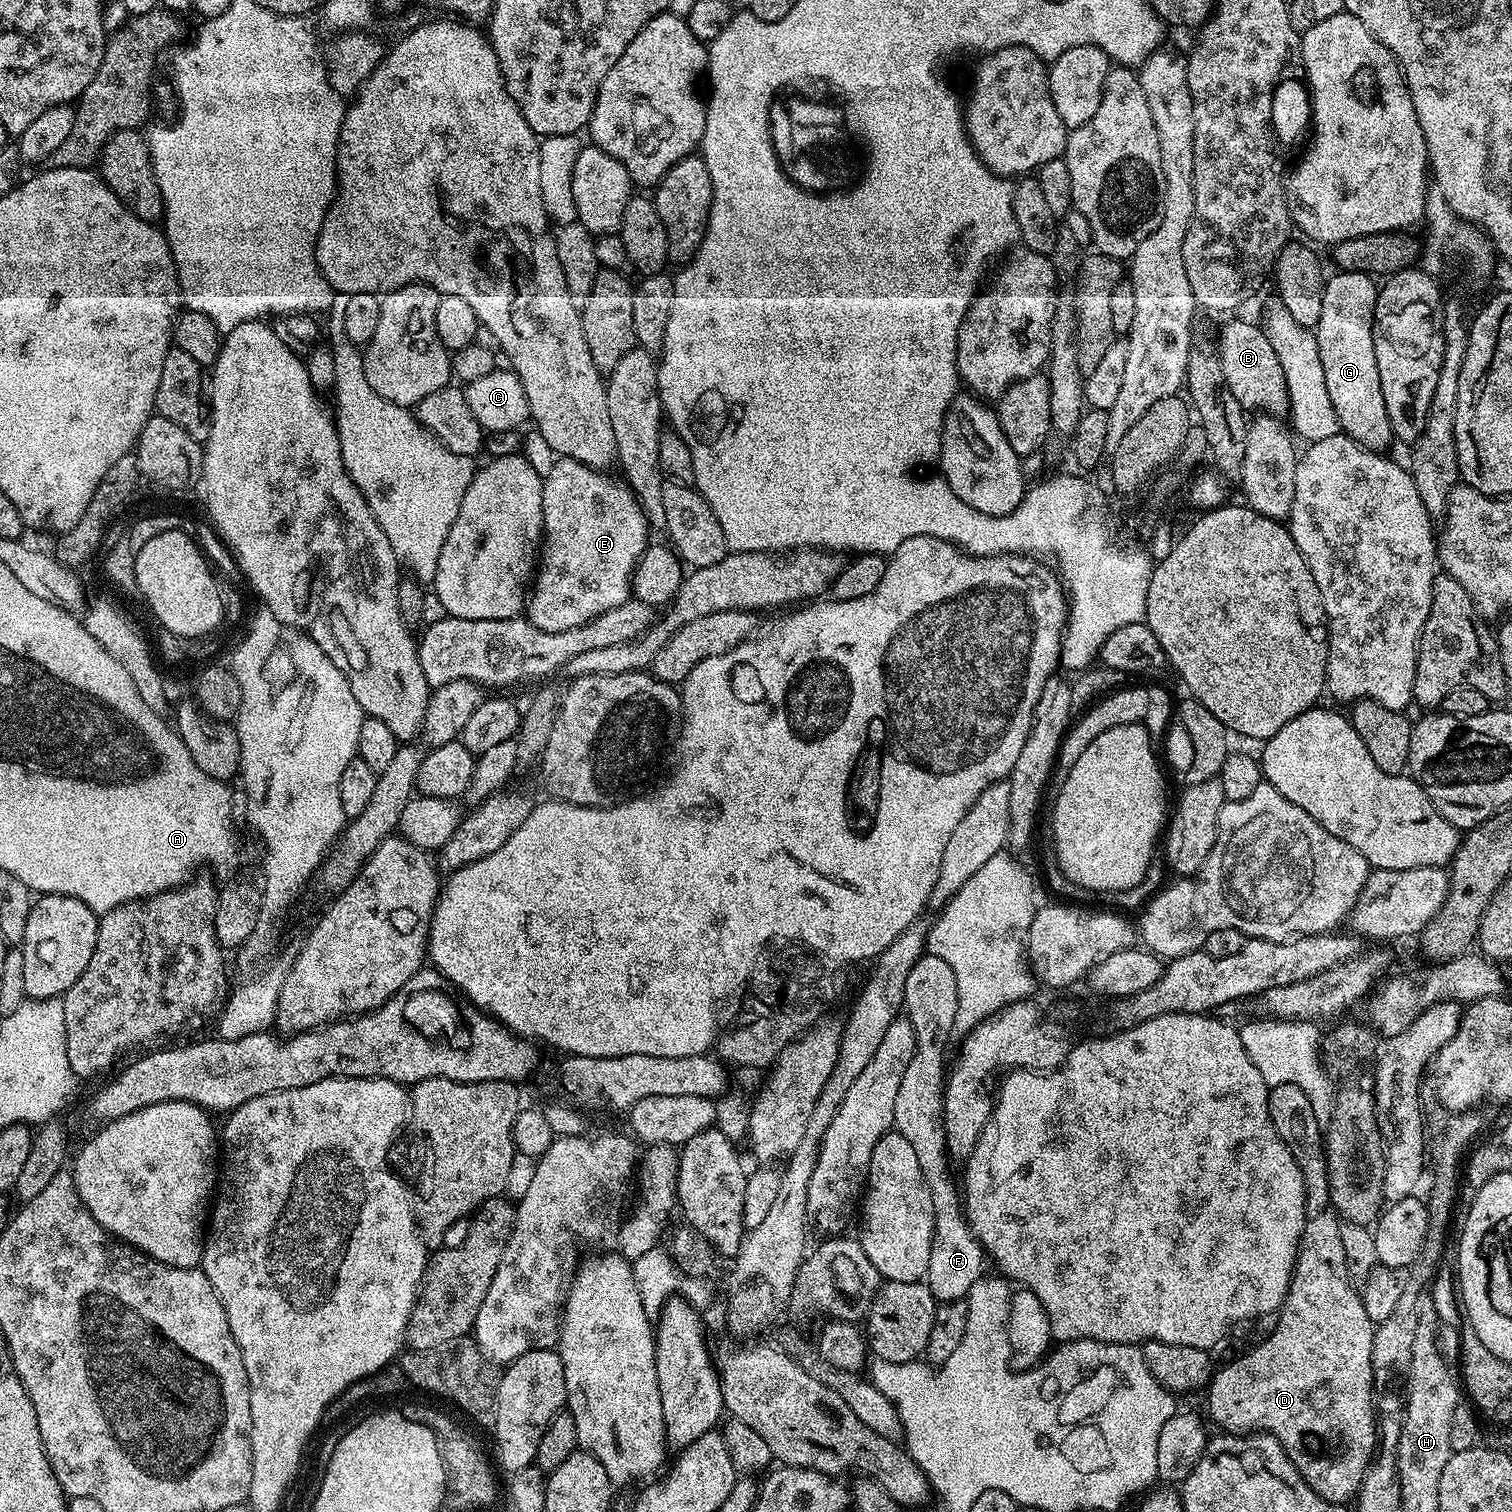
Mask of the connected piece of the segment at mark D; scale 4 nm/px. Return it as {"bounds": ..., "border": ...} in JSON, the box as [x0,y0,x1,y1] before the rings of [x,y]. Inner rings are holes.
{"bounds":[1207,1111,1378,1504],"border":[[[1315,1111],[1309,1112],[1288,1112],[1285,1116],[1275,1117],[1276,1129],[1286,1142],[1290,1154],[1294,1154],[1294,1162],[1298,1162],[1298,1170],[1302,1170],[1302,1182],[1304,1183],[1304,1229],[1300,1239],[1300,1251],[1296,1253],[1296,1269],[1292,1272],[1292,1281],[1288,1287],[1288,1293],[1284,1299],[1283,1306],[1280,1307],[1276,1316],[1276,1325],[1272,1331],[1263,1337],[1257,1348],[1249,1350],[1245,1356],[1240,1356],[1237,1360],[1229,1362],[1225,1368],[1217,1367],[1210,1377],[1207,1385],[1208,1392],[1208,1412],[1212,1415],[1212,1420],[1217,1424],[1217,1429],[1231,1430],[1236,1434],[1247,1434],[1250,1432],[1266,1432],[1274,1437],[1286,1450],[1290,1462],[1294,1462],[1297,1472],[1302,1474],[1302,1478],[1312,1487],[1318,1495],[1326,1498],[1326,1502],[1331,1504],[1344,1504],[1351,1501],[1359,1492],[1362,1486],[1362,1478],[1366,1474],[1368,1465],[1372,1463],[1374,1453],[1378,1448],[1378,1416],[1374,1411],[1374,1385],[1372,1382],[1372,1363],[1370,1362],[1370,1350],[1372,1349],[1372,1334],[1374,1323],[1367,1316],[1363,1308],[1361,1293],[1358,1288],[1352,1285],[1352,1280],[1348,1277],[1348,1252],[1344,1249],[1344,1232],[1340,1216],[1336,1213],[1336,1207],[1332,1205],[1330,1198],[1330,1182],[1328,1181],[1328,1157],[1324,1150],[1324,1132],[1318,1122]]]}

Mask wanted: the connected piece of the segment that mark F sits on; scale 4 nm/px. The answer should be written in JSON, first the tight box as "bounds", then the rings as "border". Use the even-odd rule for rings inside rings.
{"bounds":[892,954,986,1302],"border":[[[925,954],[918,958],[918,962],[914,962],[914,970],[910,970],[910,975],[906,978],[906,990],[904,991],[903,1011],[906,1013],[906,1018],[910,1022],[910,1026],[914,1026],[914,1034],[916,1035],[916,1045],[914,1046],[914,1058],[910,1058],[910,1062],[906,1066],[906,1070],[902,1073],[902,1083],[898,1085],[898,1094],[894,1098],[894,1118],[892,1119],[895,1131],[902,1134],[902,1138],[906,1138],[906,1142],[910,1142],[910,1147],[914,1150],[914,1154],[918,1157],[918,1166],[922,1166],[922,1178],[926,1182],[926,1186],[930,1190],[930,1202],[934,1206],[934,1242],[930,1250],[930,1266],[926,1277],[927,1283],[932,1289],[934,1298],[937,1302],[947,1302],[950,1300],[963,1300],[968,1295],[970,1286],[974,1286],[974,1282],[983,1280],[986,1275],[986,1253],[984,1247],[978,1242],[978,1238],[972,1232],[972,1227],[968,1225],[968,1218],[964,1215],[964,1206],[962,1203],[962,1192],[958,1187],[958,1180],[952,1177],[952,1168],[950,1157],[948,1155],[948,1147],[946,1146],[946,1126],[944,1125],[944,1085],[946,1083],[946,1065],[950,1060],[950,1052],[948,1056],[948,1042],[956,1032],[954,1026],[954,1013],[958,1010],[958,982],[954,982],[954,970],[950,970],[950,966],[946,966],[946,962],[942,962],[942,958]]]}

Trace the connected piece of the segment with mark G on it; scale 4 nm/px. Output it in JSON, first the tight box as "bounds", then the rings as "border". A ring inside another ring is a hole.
{"bounds":[1314,270,1393,453],"border":[[[1343,270],[1333,271],[1333,276],[1329,275],[1324,281],[1324,293],[1322,294],[1322,314],[1318,314],[1318,322],[1314,329],[1318,344],[1318,355],[1322,360],[1322,369],[1325,375],[1326,391],[1330,394],[1337,420],[1340,423],[1340,432],[1348,436],[1354,442],[1358,442],[1364,448],[1369,448],[1372,452],[1383,453],[1384,447],[1388,443],[1393,443],[1392,427],[1390,426],[1390,414],[1386,414],[1386,402],[1382,398],[1382,382],[1378,382],[1378,362],[1374,358],[1374,306],[1376,305],[1376,293],[1378,284],[1369,273],[1366,272],[1346,272]]]}

